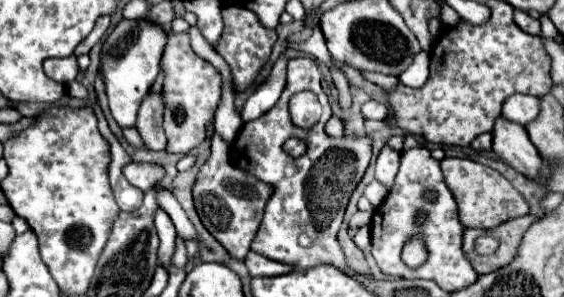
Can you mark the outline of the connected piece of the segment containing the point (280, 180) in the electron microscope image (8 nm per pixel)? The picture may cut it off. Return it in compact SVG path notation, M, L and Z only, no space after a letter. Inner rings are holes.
M307 56L293 58L289 60L287 66L287 86L279 102L261 118L247 122L241 128L237 140L231 146L231 158L235 166L251 172L259 180L273 186L273 196L267 202L265 216L251 244L251 250L277 262L295 264L297 268L311 268L327 262L347 272L353 272L345 262L345 256L337 242L337 232L343 222L343 214L351 198L351 192L361 182L369 166L369 160L373 156L373 140L371 136L363 136L363 138L359 136L359 140L331 138L325 132L325 122L329 120L329 116L331 116L331 104L321 88L321 72L317 62ZM303 90L315 92L325 108L321 122L313 126L309 134L293 126L289 118L289 98ZM289 138L299 138L307 144L303 156L293 158L283 150L283 144ZM301 234L309 236L311 242L309 246L299 244Z

